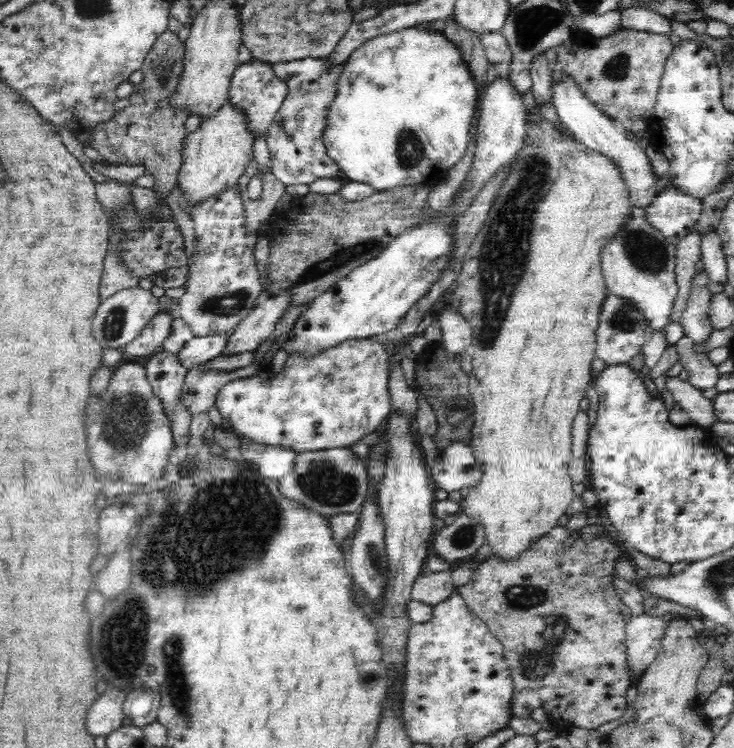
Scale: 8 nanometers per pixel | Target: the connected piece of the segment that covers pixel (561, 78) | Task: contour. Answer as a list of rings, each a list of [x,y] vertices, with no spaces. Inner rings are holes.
[[[550,71],[550,100],[556,108],[558,120],[566,129],[588,148],[611,158],[617,168],[621,170],[621,178],[625,181],[628,191],[630,191],[630,201],[636,207],[636,212],[644,210],[658,196],[656,188],[657,178],[654,177],[648,158],[644,149],[632,143],[624,134],[620,127],[612,122],[611,118],[606,118],[605,114],[577,86],[576,82],[569,74],[561,72],[555,74]]]

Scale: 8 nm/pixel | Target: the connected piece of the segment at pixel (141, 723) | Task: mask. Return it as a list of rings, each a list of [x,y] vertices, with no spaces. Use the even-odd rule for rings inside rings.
[[[135,689],[127,694],[123,710],[124,715],[132,720],[132,725],[144,728],[147,724],[157,720],[161,706],[158,693],[150,689]]]

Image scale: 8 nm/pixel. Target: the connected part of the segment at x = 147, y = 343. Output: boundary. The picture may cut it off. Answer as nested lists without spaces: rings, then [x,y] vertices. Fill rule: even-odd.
[[[158,313],[140,332],[138,338],[124,346],[118,346],[123,362],[135,362],[137,358],[152,356],[163,350],[163,342],[169,336],[174,318]]]

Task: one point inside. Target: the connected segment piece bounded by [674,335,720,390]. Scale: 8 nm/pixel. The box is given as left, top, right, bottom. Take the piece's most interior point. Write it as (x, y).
(701, 373)

